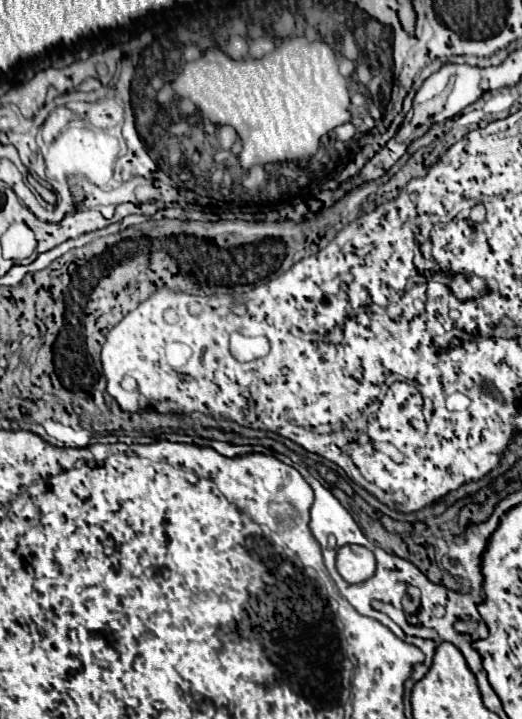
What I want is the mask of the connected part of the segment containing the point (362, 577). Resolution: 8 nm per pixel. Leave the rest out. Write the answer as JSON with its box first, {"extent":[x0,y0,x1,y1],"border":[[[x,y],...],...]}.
{"extent":[337,545,375,585],"border":[[[347,545],[337,555],[337,571],[351,585],[365,583],[367,579],[371,579],[375,575],[375,567],[375,555],[359,545]]]}

